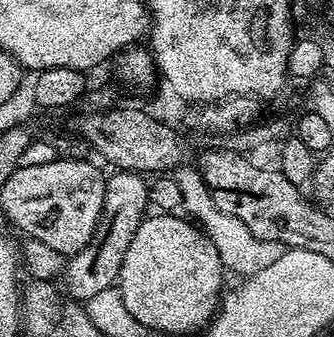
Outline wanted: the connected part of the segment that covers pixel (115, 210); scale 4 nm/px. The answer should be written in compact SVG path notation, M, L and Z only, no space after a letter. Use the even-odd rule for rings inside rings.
M116 170L114 174L115 176L107 179L103 212L95 227L95 236L89 241L89 245L85 245L85 249L66 260L67 268L63 271L67 278L65 291L72 299L86 301L97 297L101 289L116 286L119 270L129 249L129 241L133 241L133 233L137 233L148 214L148 180L137 171Z

